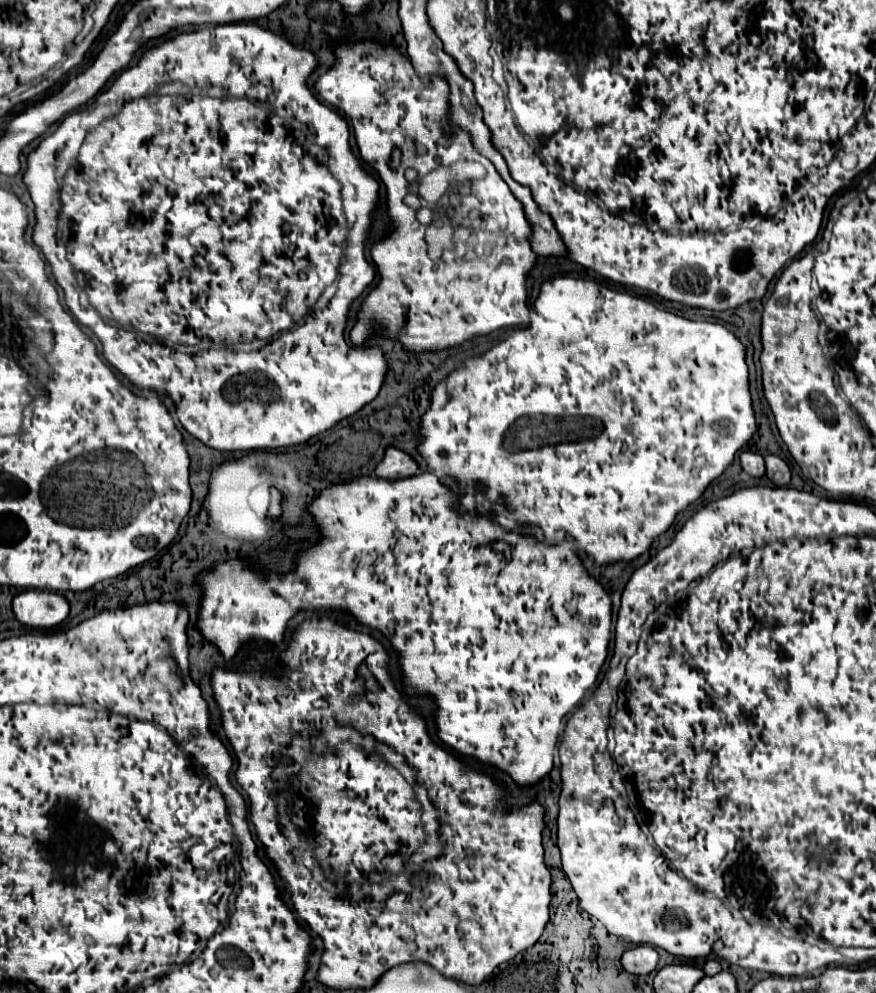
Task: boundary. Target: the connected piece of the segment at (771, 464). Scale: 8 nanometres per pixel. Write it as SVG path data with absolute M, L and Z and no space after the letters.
M769 455L769 457L765 457L765 465L767 465L767 477L775 485L785 487L791 481L791 469L789 469L789 465L781 457Z

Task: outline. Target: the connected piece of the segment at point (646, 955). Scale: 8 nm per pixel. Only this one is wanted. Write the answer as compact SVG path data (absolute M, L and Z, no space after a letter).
M649 945L633 947L633 949L625 951L623 959L621 959L625 971L629 971L633 975L649 975L649 973L653 973L657 969L657 961L659 961L659 955Z

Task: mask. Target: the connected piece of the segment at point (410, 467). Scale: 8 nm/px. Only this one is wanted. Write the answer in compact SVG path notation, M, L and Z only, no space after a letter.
M391 447L391 449L387 449L383 461L377 465L375 475L389 479L389 481L395 481L395 479L405 479L405 477L415 475L417 469L419 469L417 463L407 453Z

